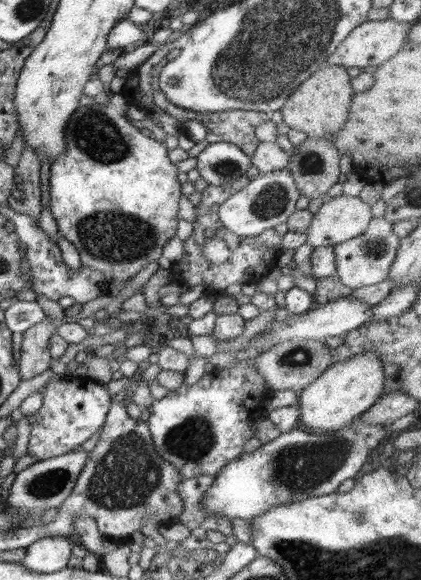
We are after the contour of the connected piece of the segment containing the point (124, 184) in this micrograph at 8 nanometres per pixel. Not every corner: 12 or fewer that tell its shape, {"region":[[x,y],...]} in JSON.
{"region":[[129,100],[79,106],[49,208],[109,287],[176,235],[181,184]]}

